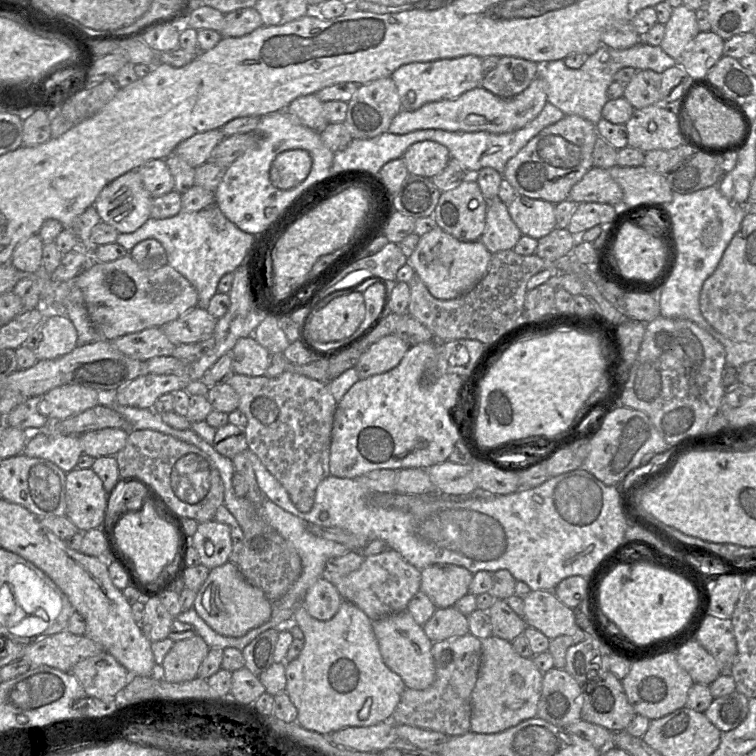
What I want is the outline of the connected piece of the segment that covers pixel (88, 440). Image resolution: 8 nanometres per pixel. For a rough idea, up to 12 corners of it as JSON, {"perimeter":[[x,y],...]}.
{"perimeter":[[103,428],[80,435],[83,454],[115,456],[129,431]]}

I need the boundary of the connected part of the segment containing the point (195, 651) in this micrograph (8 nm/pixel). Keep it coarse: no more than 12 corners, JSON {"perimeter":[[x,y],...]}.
{"perimeter":[[199,635],[174,642],[157,675],[179,683],[198,677],[210,647]]}

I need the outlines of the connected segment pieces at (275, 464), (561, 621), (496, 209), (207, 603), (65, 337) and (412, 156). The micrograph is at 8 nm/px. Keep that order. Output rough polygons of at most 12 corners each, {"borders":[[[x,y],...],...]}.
{"borders":[[[289,371],[233,373],[248,449],[310,511],[337,402]],[[531,590],[524,620],[550,640],[577,626],[552,590]],[[488,202],[480,241],[491,253],[513,249],[522,233],[507,204]],[[232,561],[209,570],[193,608],[215,632],[245,635],[271,601]],[[49,314],[23,343],[38,360],[77,345],[66,315]],[[425,140],[401,158],[410,175],[431,179],[451,156],[444,145]]]}

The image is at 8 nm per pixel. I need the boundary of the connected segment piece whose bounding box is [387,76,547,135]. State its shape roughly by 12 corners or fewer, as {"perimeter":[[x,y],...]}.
{"perimeter":[[546,82],[512,98],[479,85],[401,110],[387,132],[512,132],[535,119]]}

